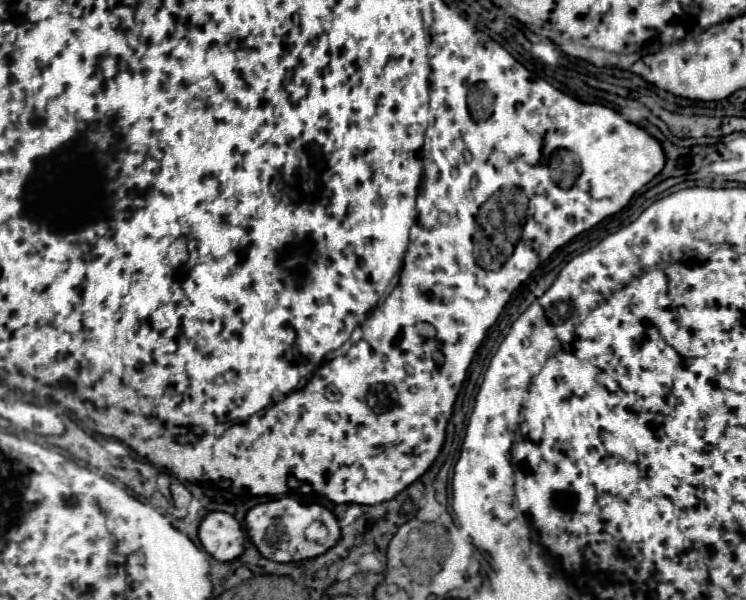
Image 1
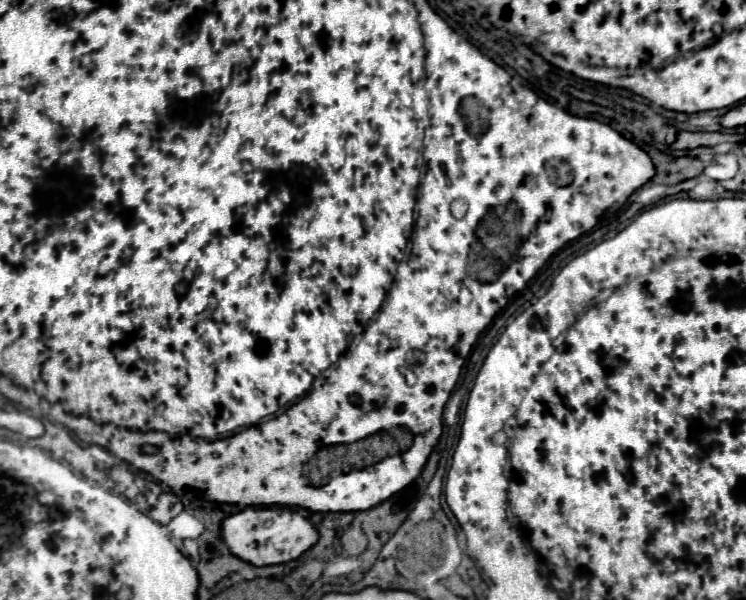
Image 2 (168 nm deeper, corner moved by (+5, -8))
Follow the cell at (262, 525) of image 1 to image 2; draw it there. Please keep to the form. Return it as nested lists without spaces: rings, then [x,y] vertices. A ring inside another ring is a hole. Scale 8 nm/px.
[[[248,507],[236,515],[230,515],[220,523],[220,535],[224,545],[236,557],[256,567],[278,565],[298,559],[318,541],[318,531],[304,515],[282,507]]]

